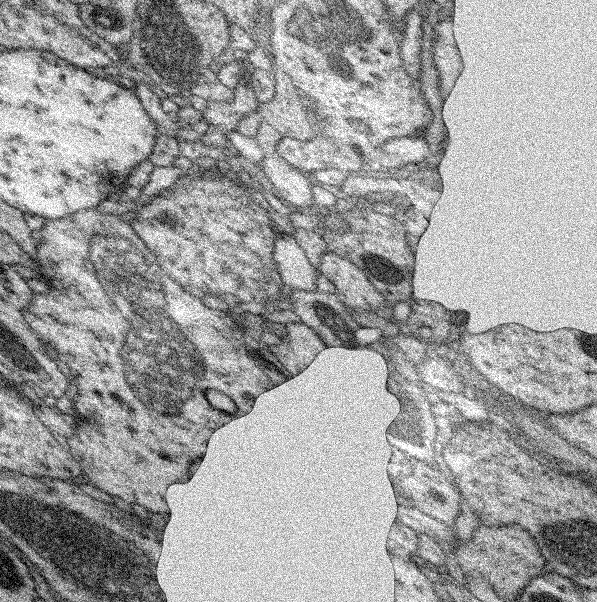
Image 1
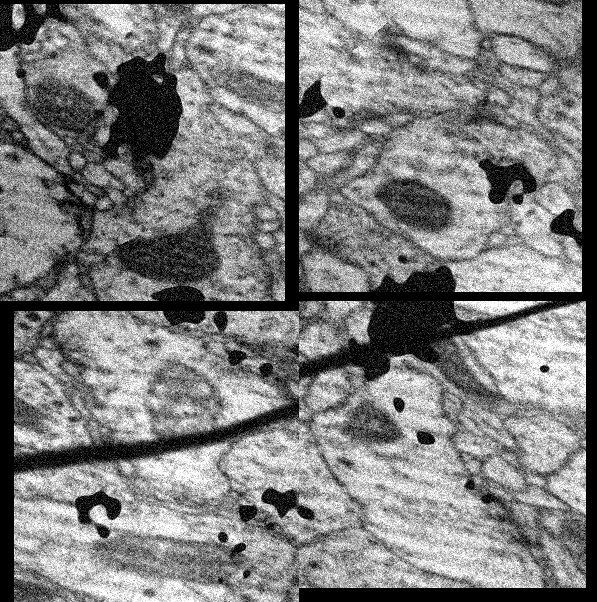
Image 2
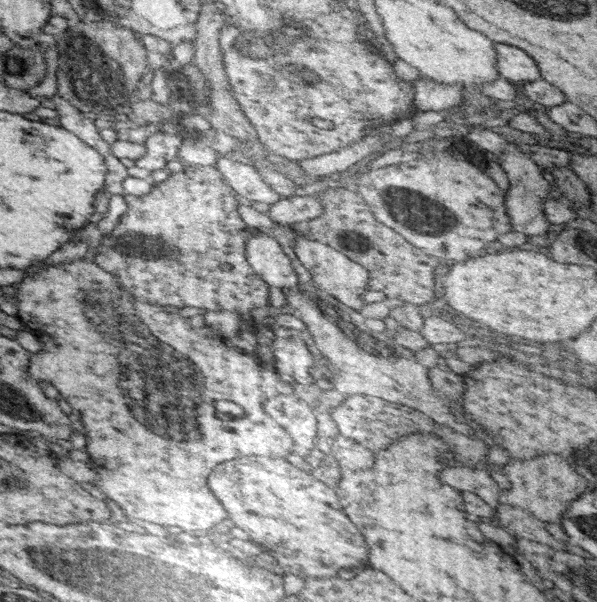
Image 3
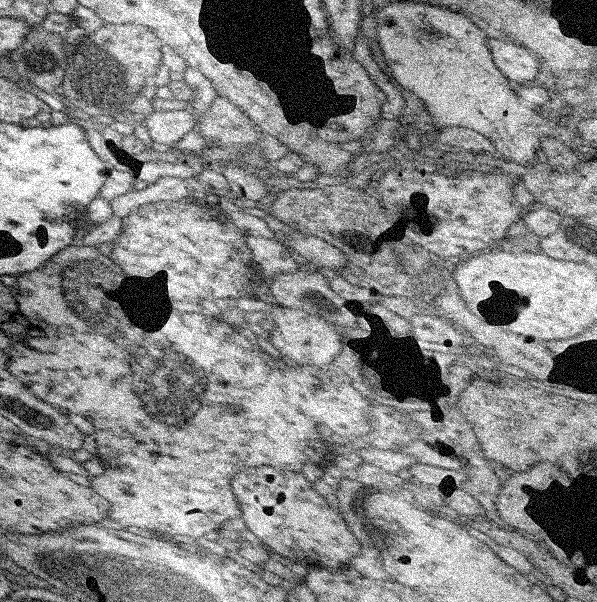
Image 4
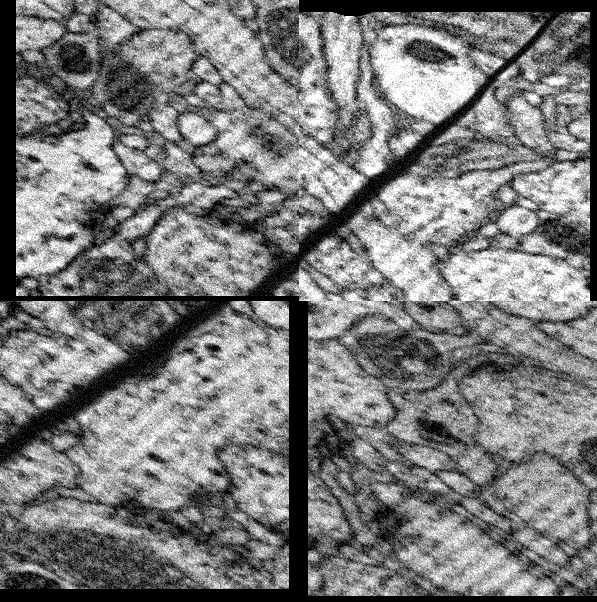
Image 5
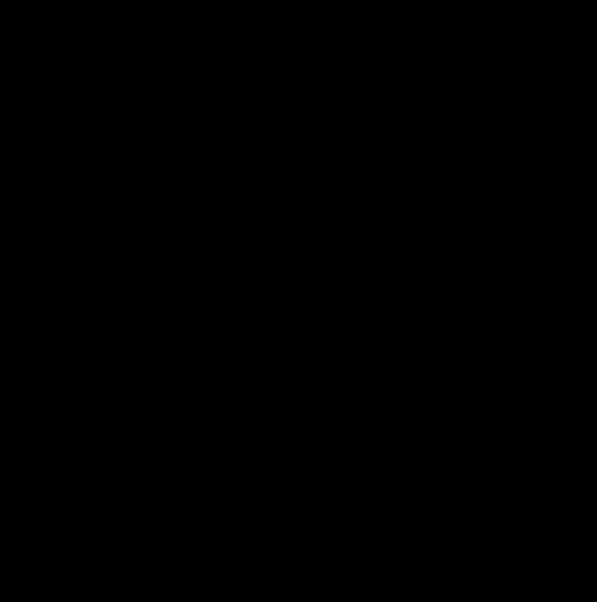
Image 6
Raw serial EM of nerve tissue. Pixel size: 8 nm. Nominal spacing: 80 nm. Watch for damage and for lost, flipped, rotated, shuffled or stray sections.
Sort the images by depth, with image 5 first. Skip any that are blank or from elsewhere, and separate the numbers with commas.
5, 4, 1, 3, 2

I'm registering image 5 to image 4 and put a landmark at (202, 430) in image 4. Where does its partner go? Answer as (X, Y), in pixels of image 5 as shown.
(173, 394)

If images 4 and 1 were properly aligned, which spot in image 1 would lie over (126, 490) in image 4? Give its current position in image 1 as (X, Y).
(99, 455)

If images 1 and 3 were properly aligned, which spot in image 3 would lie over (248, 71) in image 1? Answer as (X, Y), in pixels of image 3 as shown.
(179, 82)

